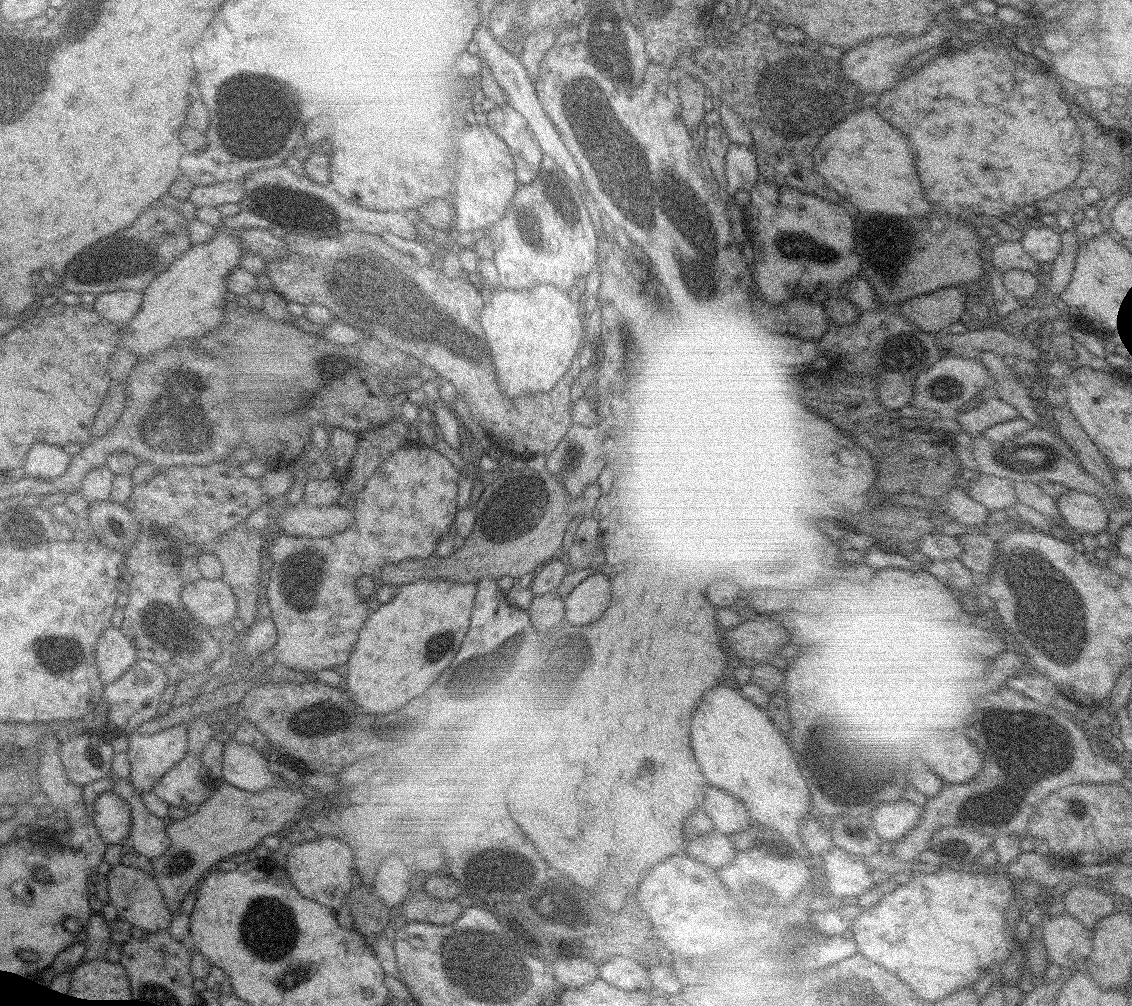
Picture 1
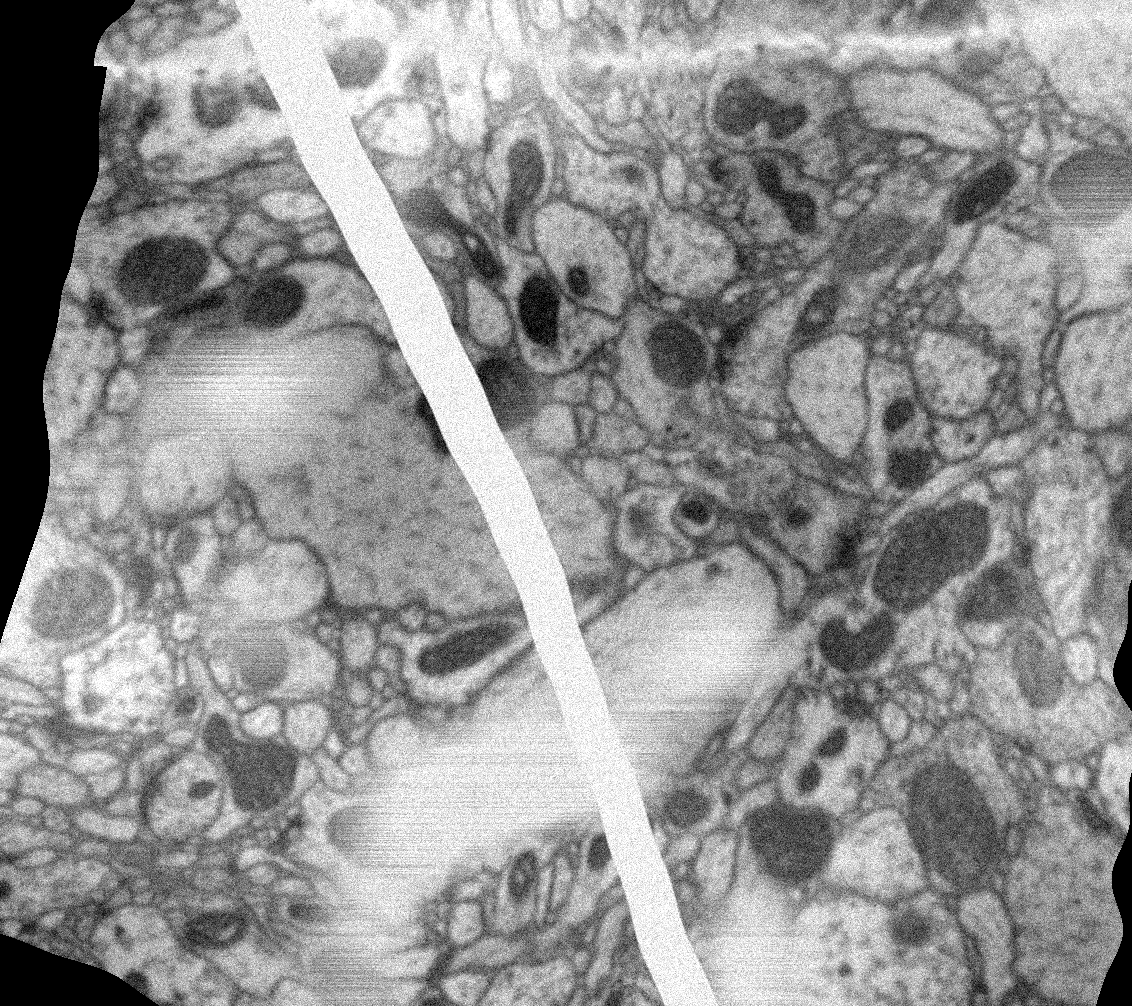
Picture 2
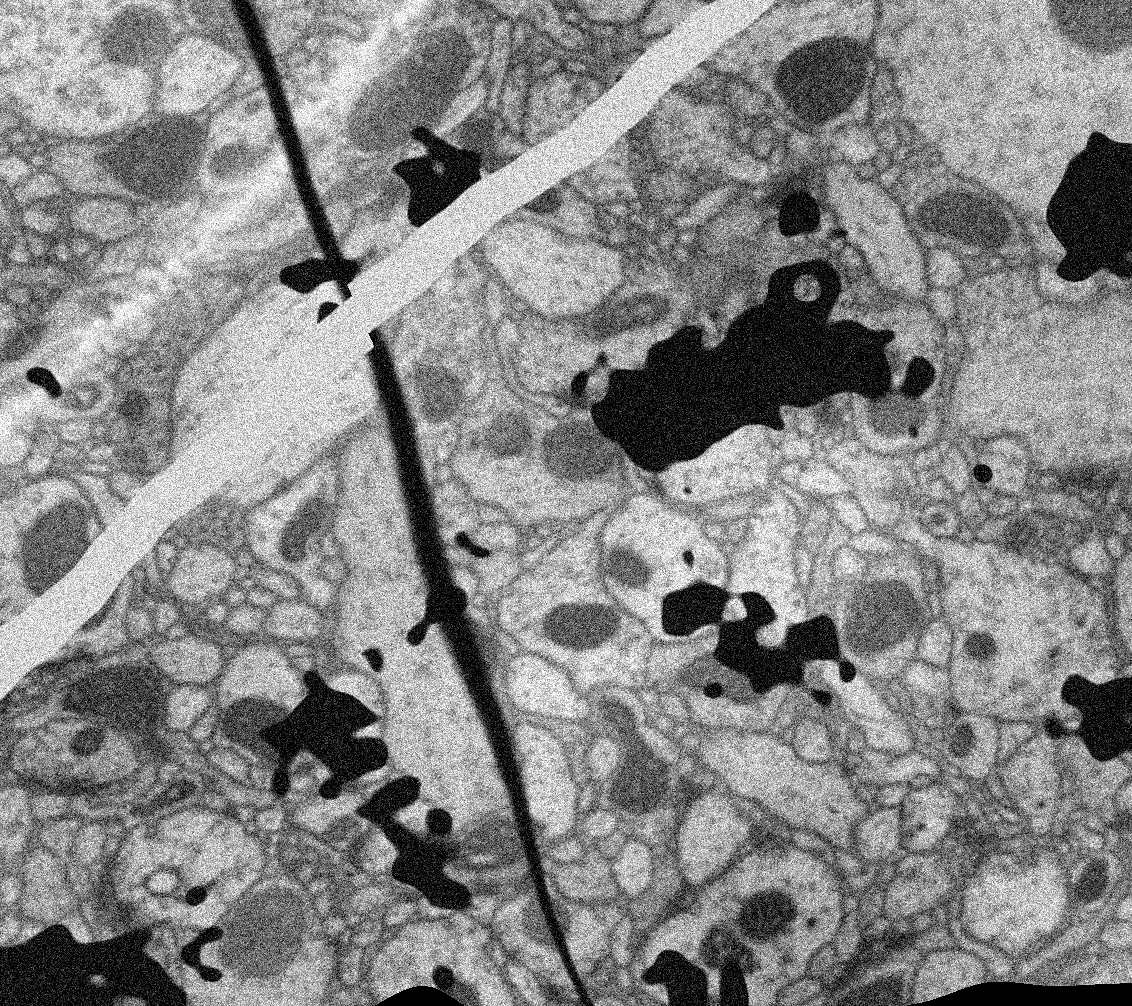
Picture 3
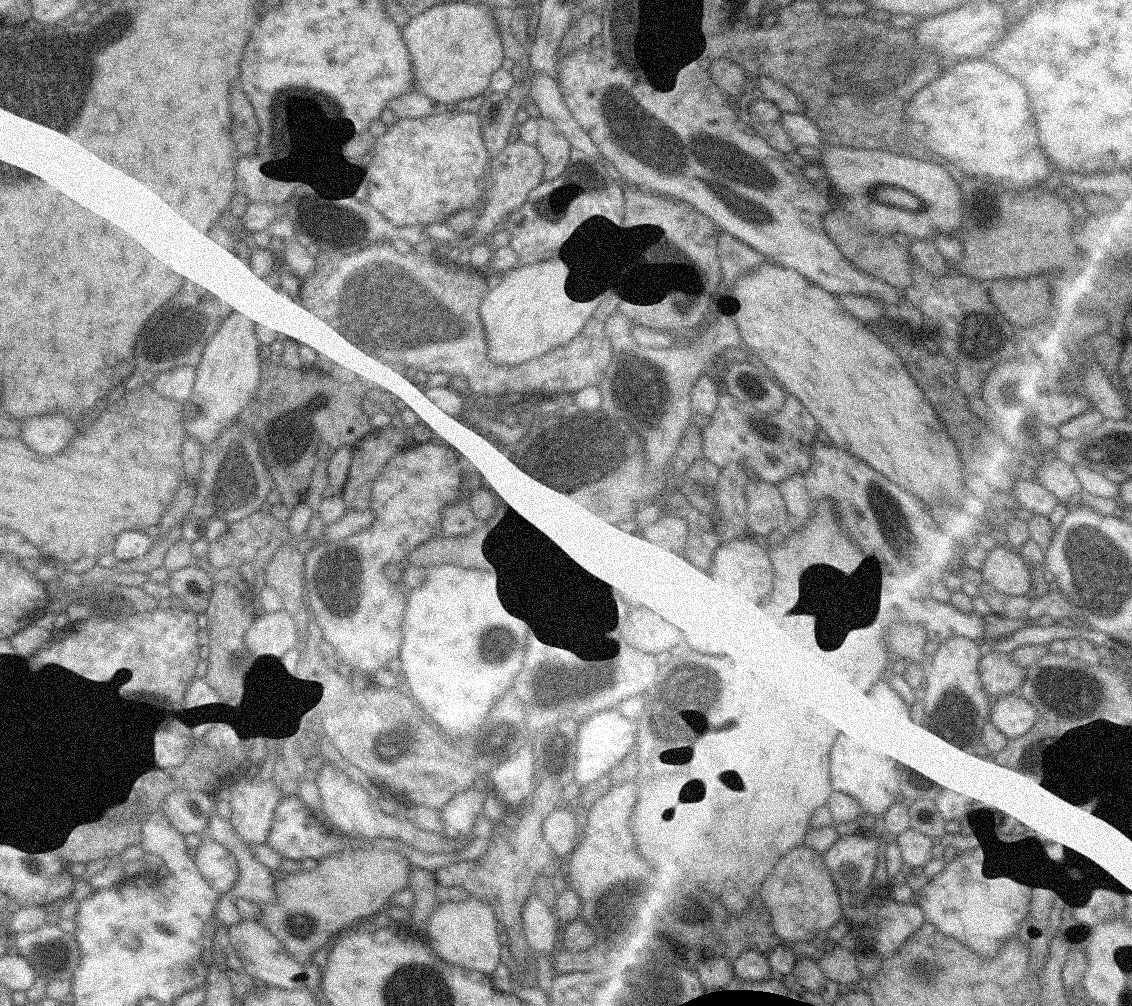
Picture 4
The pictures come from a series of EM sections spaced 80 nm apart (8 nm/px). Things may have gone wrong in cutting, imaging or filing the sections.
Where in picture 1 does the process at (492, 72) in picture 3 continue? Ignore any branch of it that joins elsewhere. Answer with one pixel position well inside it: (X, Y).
(535, 46)

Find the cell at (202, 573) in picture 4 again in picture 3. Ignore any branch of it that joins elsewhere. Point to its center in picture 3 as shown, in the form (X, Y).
(942, 520)

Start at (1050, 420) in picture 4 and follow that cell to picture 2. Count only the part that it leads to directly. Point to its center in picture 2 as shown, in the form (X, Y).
(562, 877)

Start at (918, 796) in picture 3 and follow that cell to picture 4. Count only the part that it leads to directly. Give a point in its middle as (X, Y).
(218, 865)

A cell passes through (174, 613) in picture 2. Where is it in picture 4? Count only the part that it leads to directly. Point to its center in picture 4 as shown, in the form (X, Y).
(917, 850)

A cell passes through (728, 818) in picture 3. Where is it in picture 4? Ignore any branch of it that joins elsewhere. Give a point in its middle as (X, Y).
(465, 934)

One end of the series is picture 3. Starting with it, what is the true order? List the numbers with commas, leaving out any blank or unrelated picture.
3, 2, 1, 4

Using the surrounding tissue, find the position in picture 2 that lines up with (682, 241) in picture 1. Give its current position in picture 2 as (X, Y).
(863, 621)

